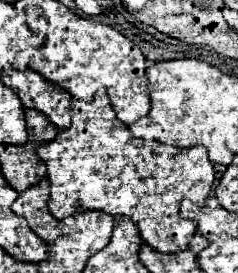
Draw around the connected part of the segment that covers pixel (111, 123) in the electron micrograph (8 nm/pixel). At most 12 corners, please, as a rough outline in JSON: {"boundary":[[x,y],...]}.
{"boundary":[[104,86],[38,146],[48,210],[124,214],[180,252],[214,184],[206,148],[132,138]]}

